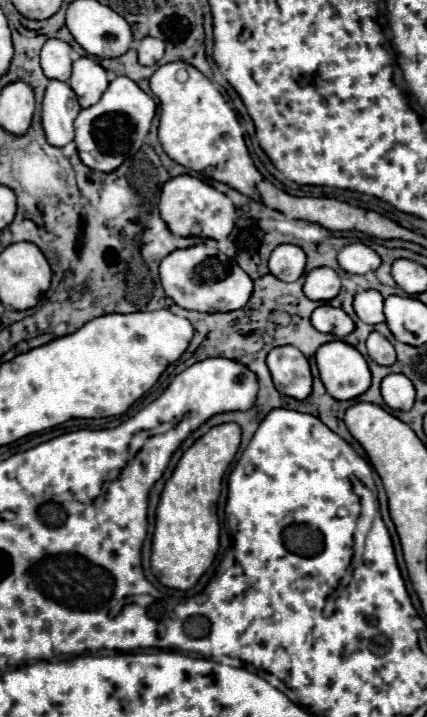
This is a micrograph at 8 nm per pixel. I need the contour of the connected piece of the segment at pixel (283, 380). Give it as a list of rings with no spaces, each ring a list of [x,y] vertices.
[[[292,345],[274,347],[266,357],[270,363],[270,373],[274,379],[274,387],[288,397],[306,399],[312,391],[312,375],[308,359]]]

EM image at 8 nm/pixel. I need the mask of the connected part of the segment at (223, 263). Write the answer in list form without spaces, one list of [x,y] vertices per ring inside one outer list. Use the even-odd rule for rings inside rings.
[[[204,243],[188,249],[176,249],[166,255],[160,263],[160,281],[166,295],[176,305],[206,313],[242,309],[252,295],[252,279],[240,269],[240,265]]]

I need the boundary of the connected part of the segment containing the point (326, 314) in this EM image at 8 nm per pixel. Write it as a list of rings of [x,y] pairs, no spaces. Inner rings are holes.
[[[330,305],[316,307],[316,311],[312,313],[312,325],[318,331],[332,333],[336,337],[346,337],[348,333],[354,331],[352,319],[342,309],[336,309],[336,307],[330,307]]]

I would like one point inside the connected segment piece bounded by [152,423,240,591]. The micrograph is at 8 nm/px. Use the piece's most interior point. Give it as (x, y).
(185, 543)

